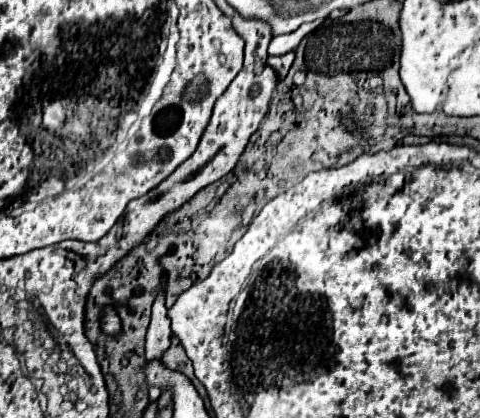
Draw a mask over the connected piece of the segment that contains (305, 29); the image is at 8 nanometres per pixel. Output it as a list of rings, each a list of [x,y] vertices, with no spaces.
[[[318,19],[311,23],[304,23],[293,33],[287,33],[287,35],[275,35],[269,43],[268,54],[272,56],[283,55],[283,53],[289,53],[289,51],[295,51],[301,43],[301,39],[305,35],[309,35],[315,31],[315,27],[320,27],[326,19]]]

